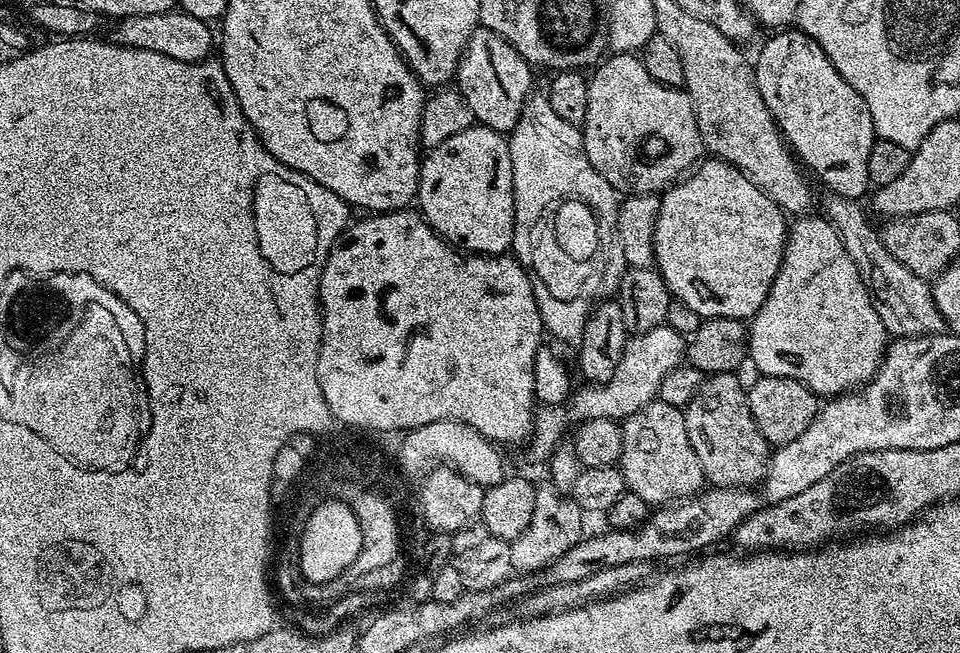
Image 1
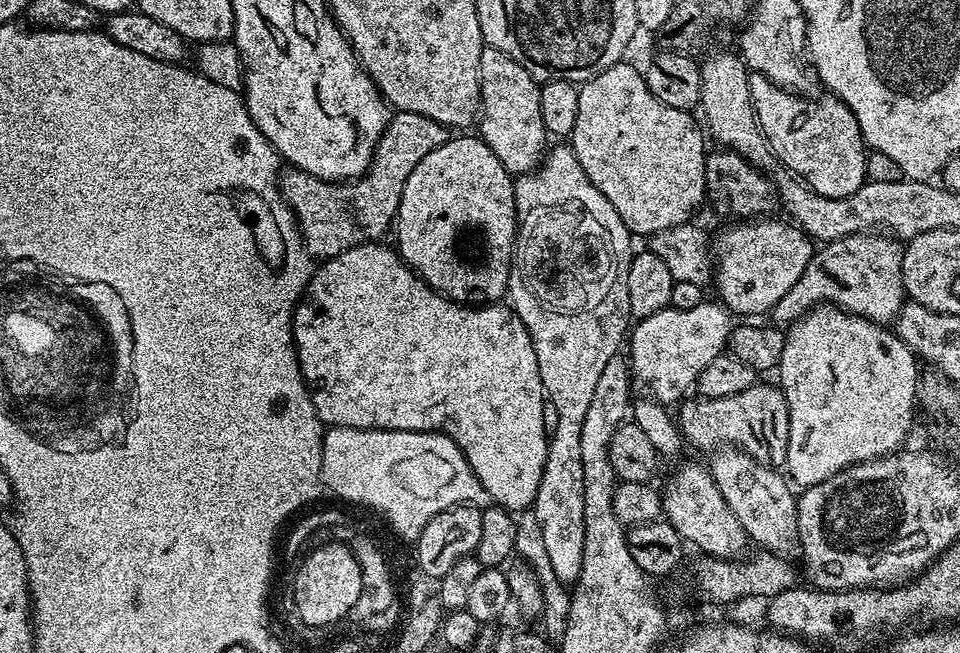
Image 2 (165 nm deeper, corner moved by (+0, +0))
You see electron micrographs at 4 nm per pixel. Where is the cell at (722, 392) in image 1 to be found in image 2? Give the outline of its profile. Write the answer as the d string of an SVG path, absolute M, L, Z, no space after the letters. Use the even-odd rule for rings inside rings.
M731 446L721 447L711 456L710 471L714 482L718 490L722 490L722 498L726 498L726 506L730 506L734 518L742 522L742 530L746 530L749 541L757 544L757 549L773 552L775 556L792 558L792 555L797 555L800 552L798 496L785 473L771 464L760 464L739 448Z

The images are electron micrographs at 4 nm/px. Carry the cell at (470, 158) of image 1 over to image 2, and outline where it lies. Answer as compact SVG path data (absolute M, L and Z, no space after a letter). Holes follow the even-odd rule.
M468 134L453 135L442 146L438 146L438 150L430 150L430 154L426 154L426 158L422 158L422 162L418 162L418 166L414 166L414 170L410 170L410 178L406 178L402 190L402 202L396 211L394 247L404 259L404 263L426 281L435 292L440 292L445 298L455 300L458 304L479 306L503 301L508 290L508 279L512 269L512 249L516 246L516 185L513 173L508 172L506 166L502 166L502 162L498 162L494 150L490 150L490 146L486 146L486 142L481 140L479 135L464 135Z

